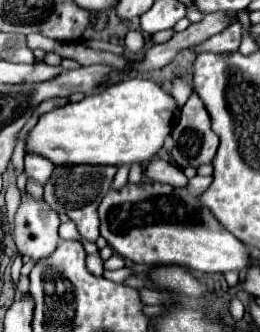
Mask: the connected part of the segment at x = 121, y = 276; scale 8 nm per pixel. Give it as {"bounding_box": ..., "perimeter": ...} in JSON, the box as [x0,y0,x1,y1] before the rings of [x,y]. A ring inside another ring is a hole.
{"bounding_box":[105,267,133,285],"perimeter":[[[123,267],[123,269],[117,269],[117,271],[105,271],[105,277],[107,277],[107,279],[111,279],[113,283],[123,285],[129,277],[133,277],[133,269]]]}

